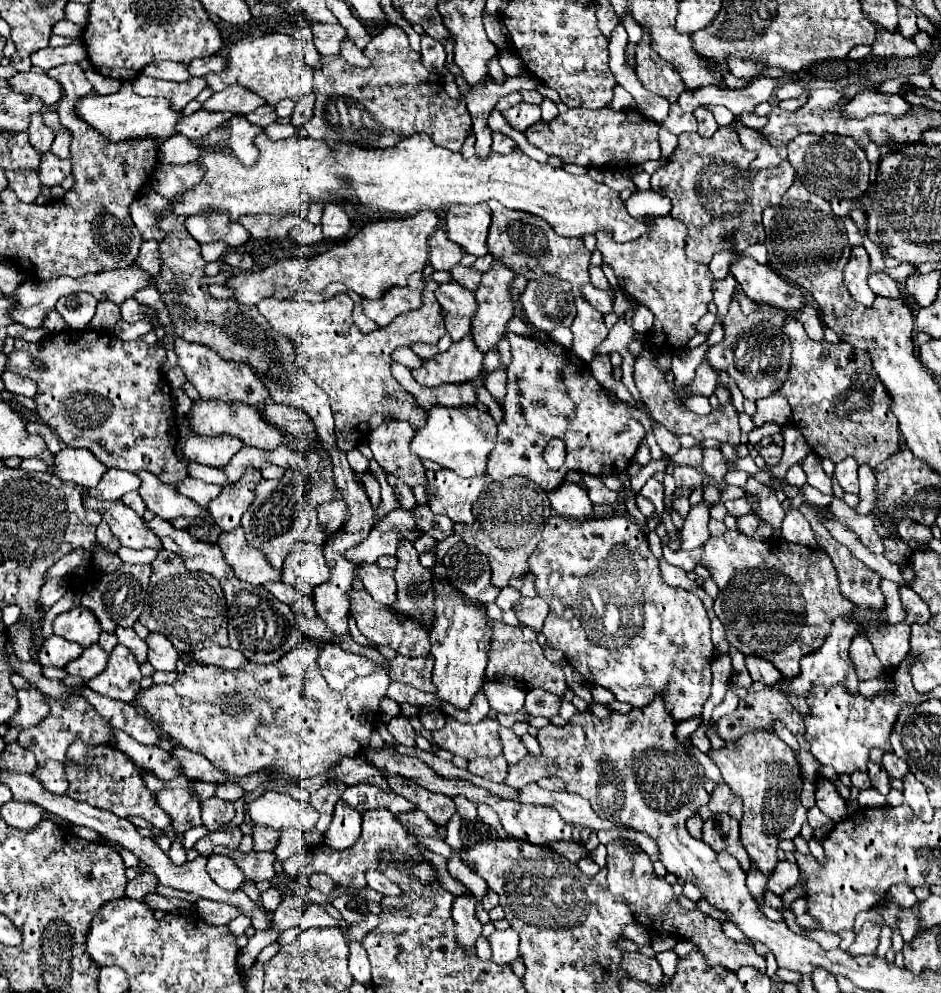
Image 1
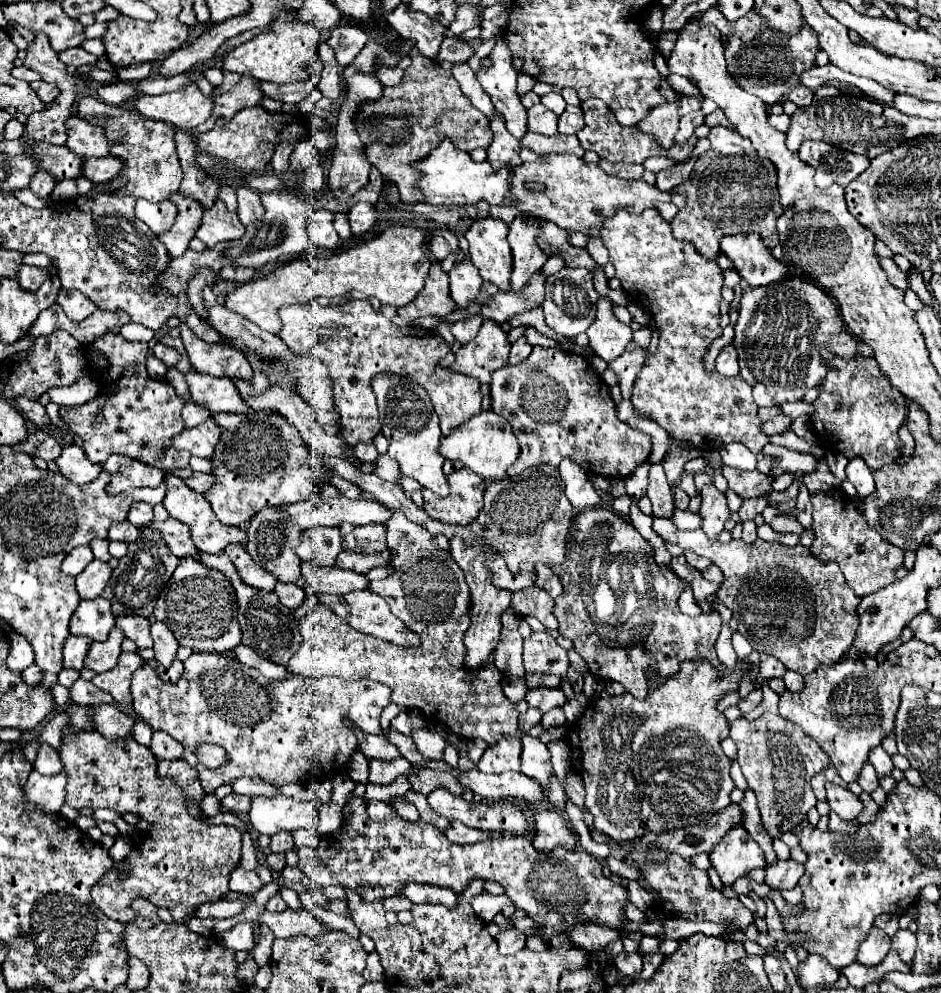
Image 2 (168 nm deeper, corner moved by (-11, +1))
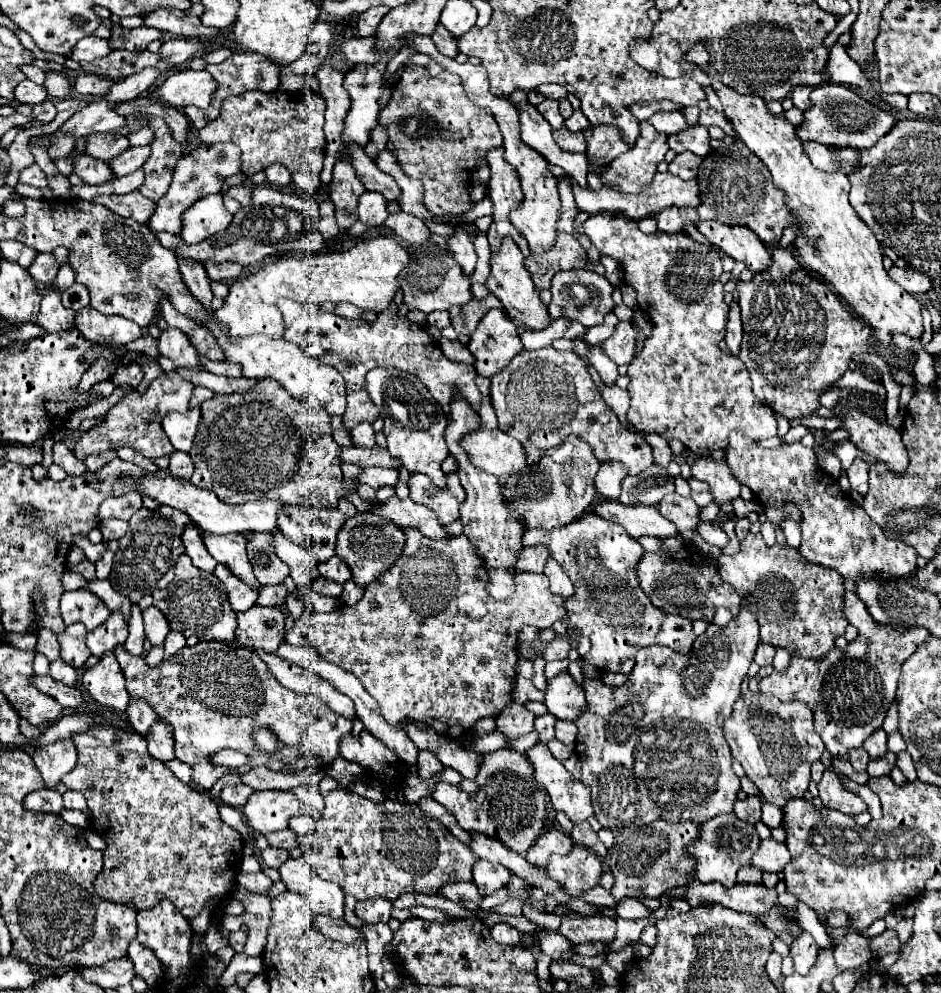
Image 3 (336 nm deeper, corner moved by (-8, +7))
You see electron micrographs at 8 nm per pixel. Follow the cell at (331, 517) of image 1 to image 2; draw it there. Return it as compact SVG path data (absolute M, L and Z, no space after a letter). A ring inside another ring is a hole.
M343 523L339 525L339 531L343 533L345 551L383 551L383 547L387 547L385 527L379 523L367 525Z

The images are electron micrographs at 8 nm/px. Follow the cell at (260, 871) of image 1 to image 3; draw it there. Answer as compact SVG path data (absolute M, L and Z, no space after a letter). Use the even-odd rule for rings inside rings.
M268 847L266 851L262 851L262 855L260 855L260 857L262 857L262 861L264 861L268 867L278 869L282 863L286 863L286 859L288 859L288 851Z

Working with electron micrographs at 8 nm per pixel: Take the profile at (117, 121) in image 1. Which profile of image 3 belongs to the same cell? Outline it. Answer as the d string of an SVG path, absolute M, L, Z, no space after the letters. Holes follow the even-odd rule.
M184 69L184 71L172 73L162 83L158 93L160 93L162 101L172 107L182 109L188 105L196 105L196 107L204 109L210 105L210 99L214 95L216 87L218 87L218 83L208 71Z

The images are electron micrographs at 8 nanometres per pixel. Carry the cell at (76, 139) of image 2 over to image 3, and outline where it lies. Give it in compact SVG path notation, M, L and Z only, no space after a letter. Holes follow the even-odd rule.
M94 133L88 137L86 153L98 161L110 163L114 157L118 157L128 147L130 147L130 143L126 137L120 137L116 133Z

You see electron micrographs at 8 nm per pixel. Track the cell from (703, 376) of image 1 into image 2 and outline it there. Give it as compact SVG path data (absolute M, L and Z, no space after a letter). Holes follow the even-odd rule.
M729 343L717 357L715 361L715 369L717 373L721 373L723 377L733 377L739 375L739 365L737 365L737 351L735 347Z

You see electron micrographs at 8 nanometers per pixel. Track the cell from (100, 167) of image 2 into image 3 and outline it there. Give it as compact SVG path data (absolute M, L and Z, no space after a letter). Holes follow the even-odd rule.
M130 147L120 157L116 157L116 161L112 161L110 167L112 171L118 173L118 177L122 177L134 173L136 169L142 169L148 157L150 157L150 147Z

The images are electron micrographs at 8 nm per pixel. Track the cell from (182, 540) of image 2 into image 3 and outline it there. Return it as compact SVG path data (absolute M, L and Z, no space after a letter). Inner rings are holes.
M186 525L184 529L184 537L182 537L184 545L186 545L186 555L192 559L194 567L206 571L206 573L214 573L216 569L216 559L208 553L206 545L204 545L204 539L200 535L200 531L194 527L194 525Z

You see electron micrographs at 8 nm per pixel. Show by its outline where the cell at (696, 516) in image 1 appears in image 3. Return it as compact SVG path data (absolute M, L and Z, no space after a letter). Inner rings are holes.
M704 455L702 459L696 459L692 463L692 477L706 481L710 485L714 501L720 505L740 495L742 485L732 475L732 469L728 467L728 463L716 461L710 455Z

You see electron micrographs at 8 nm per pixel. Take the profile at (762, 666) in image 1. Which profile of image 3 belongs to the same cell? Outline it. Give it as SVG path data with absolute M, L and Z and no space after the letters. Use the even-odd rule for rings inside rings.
M760 643L758 645L758 649L756 649L756 663L760 665L760 667L764 667L764 665L770 665L772 663L772 659L774 659L774 647L772 645L768 645L768 643Z

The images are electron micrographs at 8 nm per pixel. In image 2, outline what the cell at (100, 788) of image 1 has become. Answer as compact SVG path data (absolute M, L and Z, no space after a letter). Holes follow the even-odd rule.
M83 731L79 735L67 735L61 743L61 759L67 774L66 800L65 803L76 810L82 808L97 809L97 807L109 807L113 811L123 815L126 813L139 813L141 819L151 821L153 827L145 835L139 838L139 847L127 857L131 863L131 877L127 879L115 879L115 875L107 875L107 879L101 879L93 889L91 897L93 901L101 907L101 911L119 923L131 921L135 915L129 909L129 903L135 897L145 897L157 907L167 907L173 915L173 919L191 919L193 909L201 903L207 901L219 901L221 895L229 889L229 871L239 863L241 857L241 833L233 825L221 825L221 827L207 827L203 819L195 819L187 813L187 803L183 795L179 795L179 787L173 783L161 783L157 777L157 759L153 757L151 749L145 745L139 745L135 739L115 739L109 741L99 731ZM95 771L103 771L95 779ZM223 827L225 827L225 853L213 853L215 851L215 839L223 837ZM195 839L195 841L193 841ZM165 867L171 869L187 869L187 867L197 867L197 873L193 877L149 877L149 873L163 871Z

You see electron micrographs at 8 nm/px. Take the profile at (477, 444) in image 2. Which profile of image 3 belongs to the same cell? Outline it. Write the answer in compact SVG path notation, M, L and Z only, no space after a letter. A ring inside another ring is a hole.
M478 429L476 433L470 433L470 435L464 437L462 447L468 451L472 463L478 469L482 469L482 471L486 471L490 475L508 477L508 475L514 475L514 473L520 473L520 471L526 471L528 469L526 451L520 445L520 441L516 441L514 437L508 437L500 429L492 429L492 431L490 429Z

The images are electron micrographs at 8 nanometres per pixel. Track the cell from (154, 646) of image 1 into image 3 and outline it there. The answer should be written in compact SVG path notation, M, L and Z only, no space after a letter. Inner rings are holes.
M150 605L148 609L142 611L142 615L144 615L146 639L150 639L152 645L162 645L166 635L168 635L168 631L170 631L170 625L168 625L164 613L160 613L160 609Z

